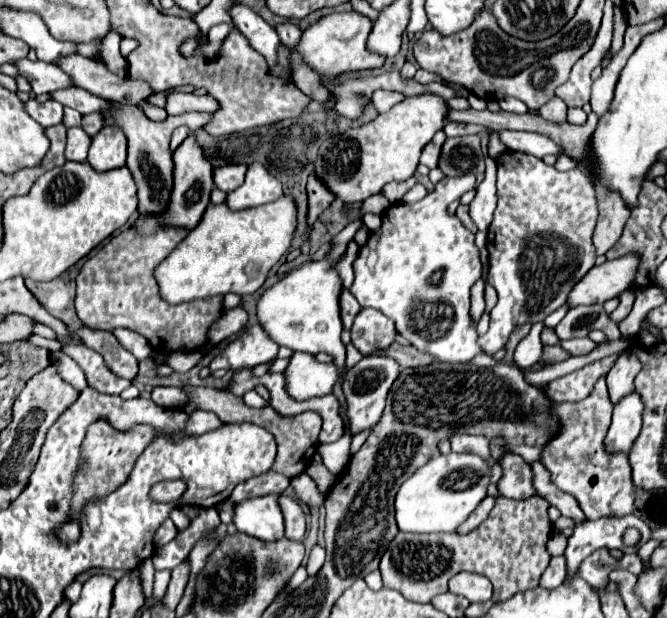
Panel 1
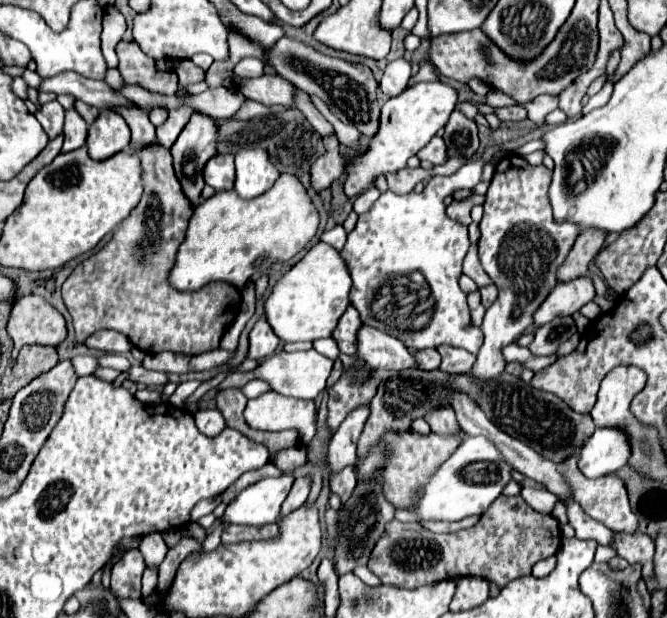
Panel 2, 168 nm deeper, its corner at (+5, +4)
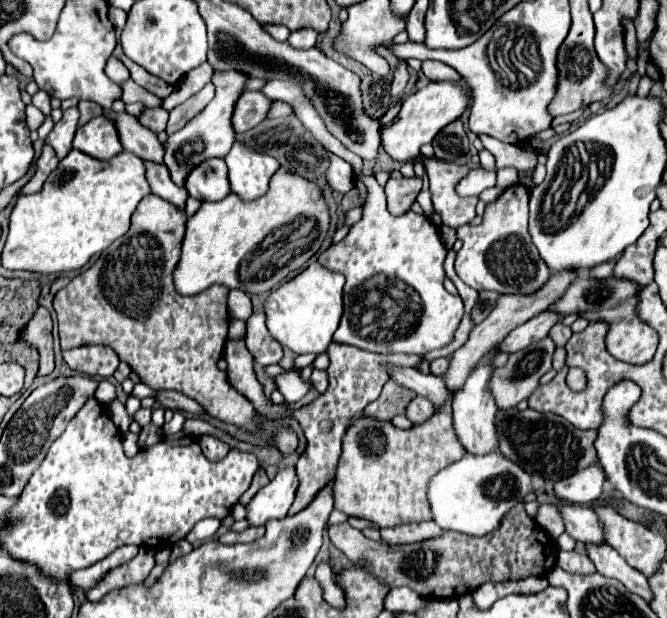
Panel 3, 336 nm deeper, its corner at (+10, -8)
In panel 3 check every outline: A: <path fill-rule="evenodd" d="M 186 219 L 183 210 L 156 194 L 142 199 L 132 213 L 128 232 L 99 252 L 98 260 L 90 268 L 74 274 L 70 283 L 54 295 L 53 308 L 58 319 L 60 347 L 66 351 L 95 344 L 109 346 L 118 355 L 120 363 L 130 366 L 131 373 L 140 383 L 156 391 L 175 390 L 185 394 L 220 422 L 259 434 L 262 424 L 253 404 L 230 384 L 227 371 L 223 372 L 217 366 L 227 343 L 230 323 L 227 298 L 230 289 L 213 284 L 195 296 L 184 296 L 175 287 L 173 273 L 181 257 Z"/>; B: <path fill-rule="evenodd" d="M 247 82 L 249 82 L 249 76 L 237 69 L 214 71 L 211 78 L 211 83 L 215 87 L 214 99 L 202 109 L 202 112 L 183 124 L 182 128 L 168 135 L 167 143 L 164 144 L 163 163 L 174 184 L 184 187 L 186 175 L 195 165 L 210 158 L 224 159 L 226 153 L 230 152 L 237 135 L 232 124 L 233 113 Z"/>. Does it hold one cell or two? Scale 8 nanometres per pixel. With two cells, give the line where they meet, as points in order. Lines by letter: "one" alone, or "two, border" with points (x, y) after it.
A: one
B: one

